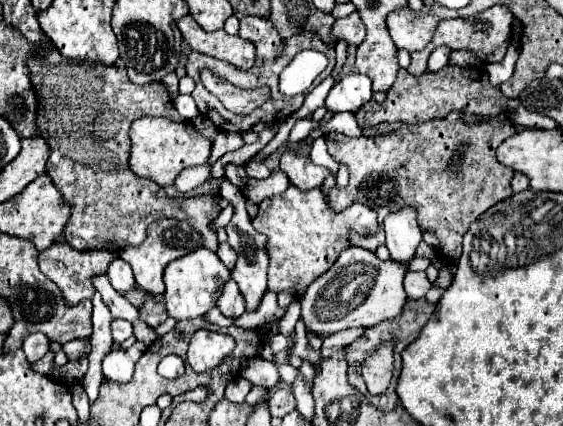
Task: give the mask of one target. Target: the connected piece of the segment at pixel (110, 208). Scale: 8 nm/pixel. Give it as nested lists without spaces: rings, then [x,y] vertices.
[[[50,48],[46,52],[40,52],[36,60],[30,60],[32,80],[34,88],[38,92],[42,108],[42,116],[38,116],[38,128],[42,128],[42,138],[50,144],[50,158],[46,164],[46,174],[54,180],[56,188],[64,192],[66,202],[72,204],[72,218],[70,224],[66,224],[64,238],[66,242],[76,250],[108,250],[108,252],[120,252],[126,246],[142,244],[146,228],[150,222],[160,218],[178,218],[188,220],[202,232],[204,246],[208,250],[218,248],[216,234],[210,232],[208,224],[214,220],[220,212],[214,204],[212,196],[192,196],[192,198],[170,198],[164,188],[154,184],[152,180],[144,180],[136,176],[130,166],[130,126],[134,120],[142,116],[168,116],[178,114],[174,104],[170,102],[168,90],[160,82],[134,86],[130,84],[126,70],[118,66],[102,66],[102,64],[90,64],[90,62],[74,62],[64,58],[56,48]]]

